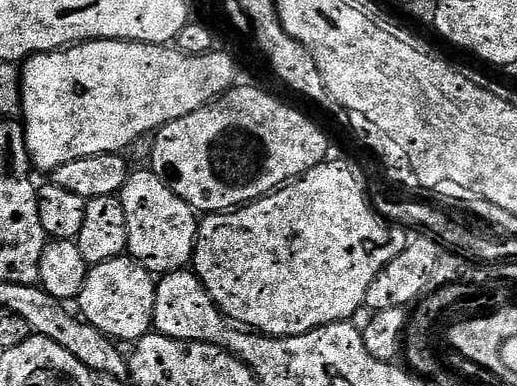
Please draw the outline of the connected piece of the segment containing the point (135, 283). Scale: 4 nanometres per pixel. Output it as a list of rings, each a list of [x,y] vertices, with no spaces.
[[[130,256],[105,260],[87,271],[87,279],[77,299],[82,321],[97,328],[116,343],[134,344],[153,330],[156,275],[150,274]]]

